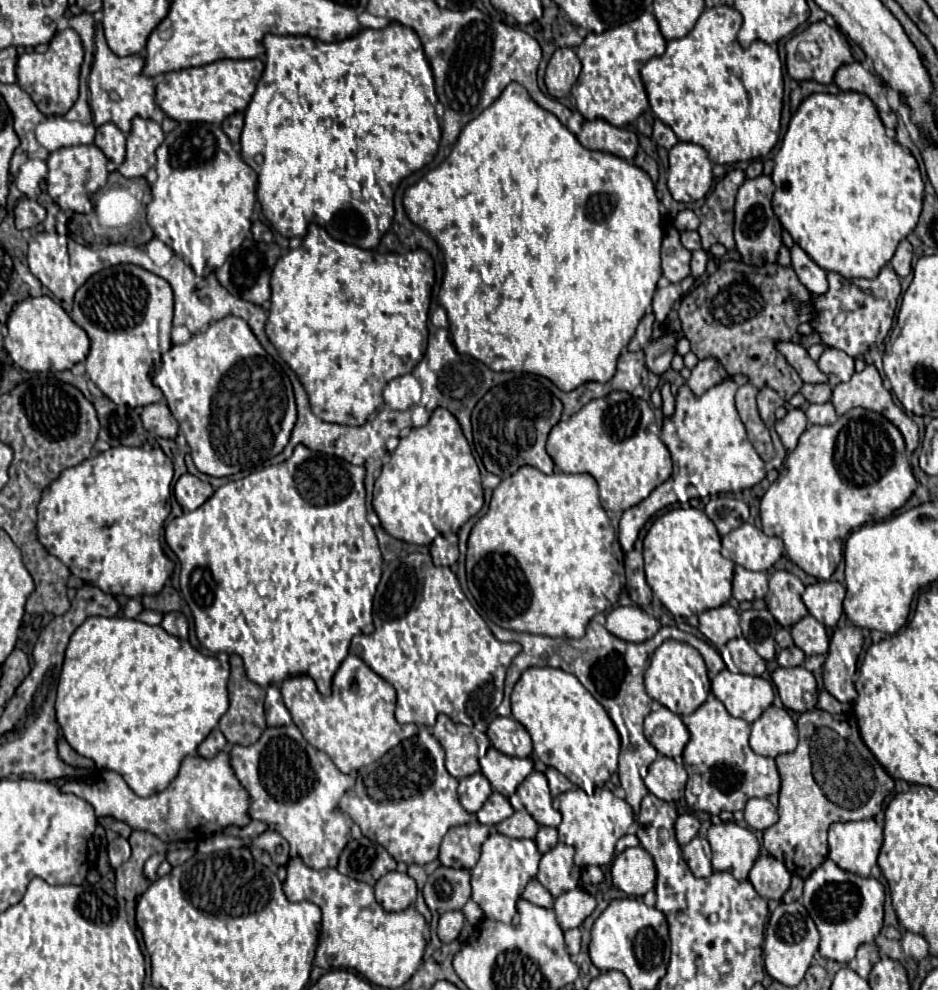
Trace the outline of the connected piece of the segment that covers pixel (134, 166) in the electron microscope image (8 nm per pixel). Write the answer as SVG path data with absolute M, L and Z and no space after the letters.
M135 116L131 120L131 132L127 134L127 154L119 172L125 178L145 176L155 166L155 150L163 142L165 134L155 120Z

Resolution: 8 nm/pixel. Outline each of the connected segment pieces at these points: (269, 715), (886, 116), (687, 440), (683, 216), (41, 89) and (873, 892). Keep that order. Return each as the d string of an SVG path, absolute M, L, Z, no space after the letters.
M277 686L267 688L265 718L267 718L267 726L287 726L287 724L291 724L291 714L283 704L283 698L281 698L281 692L279 692Z
M859 62L853 64L845 64L835 72L835 80L833 80L841 90L853 90L853 92L861 92L867 94L871 98L871 102L877 106L877 112L883 120L883 124L887 128L895 128L897 124L897 116L895 112L889 108L887 102L887 94L881 86L881 82L869 72L865 70Z
M733 378L719 382L699 398L687 384L679 386L675 396L675 412L663 418L661 440L671 452L673 472L667 482L657 486L649 498L623 512L619 520L619 542L623 552L629 552L643 524L659 510L673 503L687 503L693 498L715 496L722 492L737 492L759 484L770 470L751 446L745 426L735 408L735 392L739 384Z
M683 210L683 212L679 212L675 216L673 224L675 224L675 228L679 232L683 232L683 230L697 230L699 228L699 218L697 218L697 214L693 210Z
M65 28L59 30L53 40L49 42L49 48L41 52L25 52L17 60L17 82L19 86L33 98L37 108L45 116L61 116L65 114L77 100L79 94L79 68L83 62L83 50L81 40L73 30Z
M829 858L813 870L805 880L801 904L807 908L821 934L821 956L847 964L861 944L873 942L883 926L883 900L885 888L879 880L845 872Z

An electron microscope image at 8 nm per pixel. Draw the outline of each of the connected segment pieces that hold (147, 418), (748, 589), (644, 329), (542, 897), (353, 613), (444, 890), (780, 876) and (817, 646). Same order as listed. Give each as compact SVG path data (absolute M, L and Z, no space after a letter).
M165 400L145 406L141 420L143 420L145 430L151 432L153 436L159 436L159 438L175 438L177 436L179 426L177 426L177 420L173 418L173 414L169 412Z
M735 566L733 576L733 598L743 600L757 600L767 594L767 574L765 572L751 572L743 566Z
M649 310L649 312L643 316L643 320L639 322L637 332L635 332L634 337L627 346L628 351L640 351L649 344L651 340L651 326L653 326L653 322L655 322L655 316L653 316L653 312Z
M531 880L523 892L523 898L529 900L535 906L543 906L543 908L551 908L553 906L553 896L539 884L539 880Z
M303 444L295 446L293 456L281 464L267 466L259 472L251 472L245 476L239 484L227 482L221 488L215 490L215 494L197 510L193 512L183 512L179 518L169 522L165 526L165 540L169 548L177 554L181 562L181 573L179 576L181 597L191 608L193 618L195 618L195 630L199 642L211 650L211 652L225 652L225 654L239 654L245 664L245 672L249 680L257 682L259 686L269 686L269 684L281 684L283 680L299 674L309 674L321 696L331 694L331 680L339 664L345 660L351 638L355 634L371 634L375 631L373 624L372 608L373 596L382 575L383 558L373 526L367 522L367 510L365 510L365 468L363 466L353 466L345 462L343 458L329 456L329 454L315 454Z
M439 866L427 878L423 896L431 910L437 910L437 912L461 910L465 902L471 898L469 870Z
M759 856L749 872L749 880L759 896L767 900L781 900L787 892L791 874L783 862L777 862L773 856Z
M811 614L801 618L797 624L791 628L795 644L807 654L807 656L817 656L825 654L829 648L829 636L827 630L821 622L817 622Z

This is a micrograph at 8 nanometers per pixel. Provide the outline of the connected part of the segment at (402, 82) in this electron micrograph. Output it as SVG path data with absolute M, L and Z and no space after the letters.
M389 22L383 30L381 28L379 30L363 28L357 34L349 36L347 40L331 42L331 44L309 38L309 36L265 34L263 46L265 46L265 70L263 70L261 80L257 82L257 90L255 90L249 106L245 108L245 126L241 132L241 156L259 176L257 200L261 202L263 216L285 238L293 238L293 236L303 238L307 226L311 222L317 222L321 228L327 230L327 234L333 240L339 240L345 244L355 244L363 250L375 248L379 244L381 236L391 226L393 192L395 192L399 180L407 178L415 170L429 164L437 152L439 138L441 138L441 128L439 128L439 120L435 114L437 96L435 96L435 86L433 86L433 72L431 72L431 66L425 58L419 36L409 26L403 26L399 22Z

